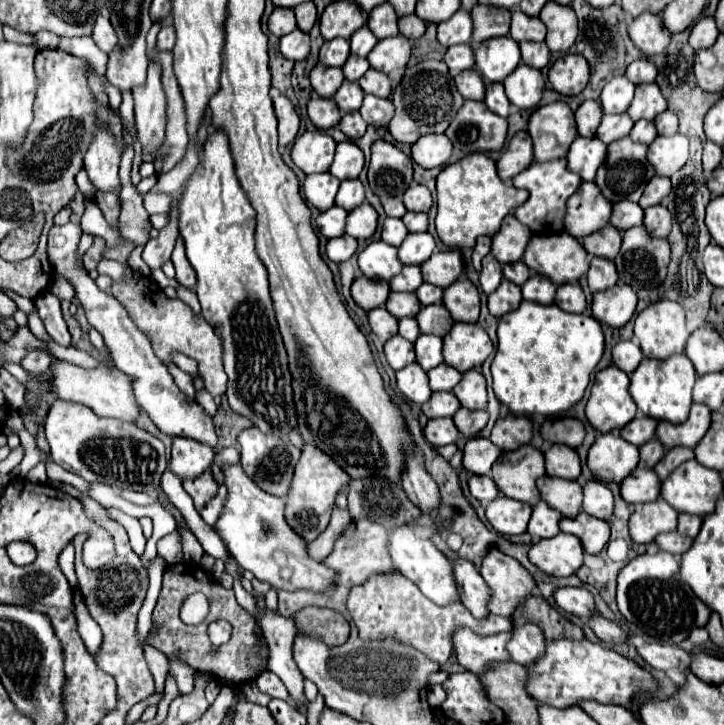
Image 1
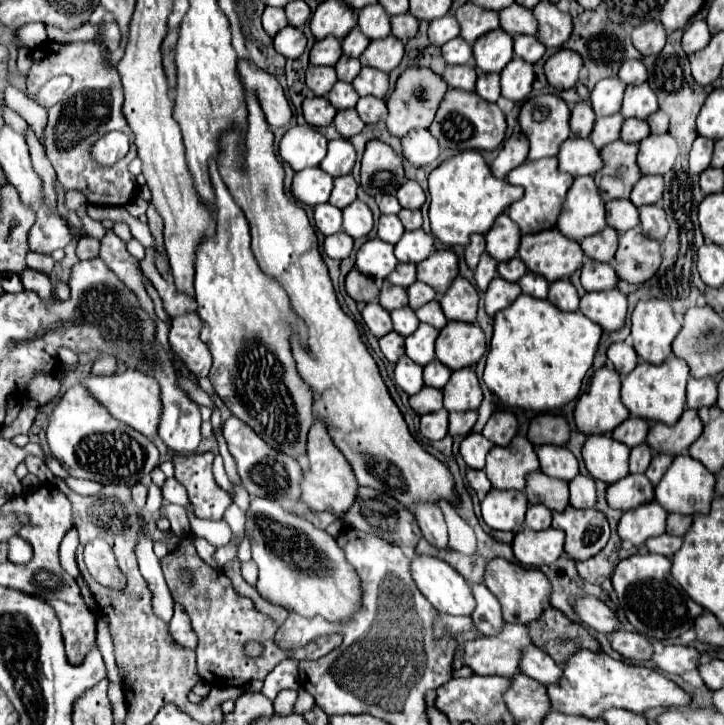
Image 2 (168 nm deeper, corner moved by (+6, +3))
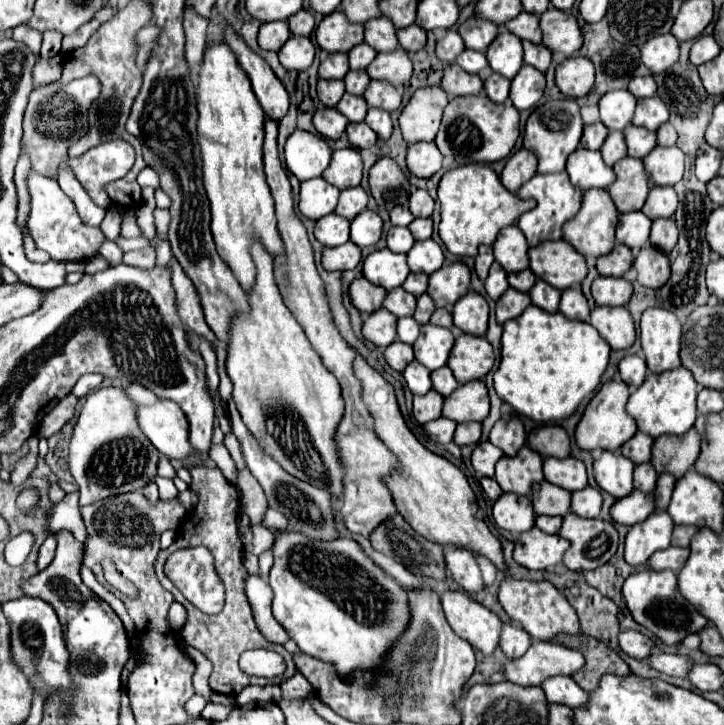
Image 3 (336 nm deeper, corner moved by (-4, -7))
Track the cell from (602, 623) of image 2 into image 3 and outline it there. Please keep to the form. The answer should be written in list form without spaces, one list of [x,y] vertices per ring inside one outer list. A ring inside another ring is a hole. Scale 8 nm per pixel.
[[[621,630],[619,632],[619,646],[623,652],[627,652],[629,656],[639,658],[639,660],[645,660],[653,650],[651,638],[647,638],[645,634],[641,634],[637,630]]]

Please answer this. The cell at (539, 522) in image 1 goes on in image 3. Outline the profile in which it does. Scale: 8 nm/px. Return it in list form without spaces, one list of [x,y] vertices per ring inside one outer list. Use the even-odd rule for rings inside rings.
[[[537,516],[535,520],[535,526],[547,534],[557,534],[559,528],[561,528],[561,518],[557,516]]]

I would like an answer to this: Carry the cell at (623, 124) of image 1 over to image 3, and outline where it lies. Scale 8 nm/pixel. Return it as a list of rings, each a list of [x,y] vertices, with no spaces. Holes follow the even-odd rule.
[[[621,130],[609,132],[609,136],[605,138],[605,142],[601,146],[601,154],[603,154],[605,164],[609,164],[609,166],[613,166],[623,156],[627,156],[627,144],[625,144],[625,136]]]

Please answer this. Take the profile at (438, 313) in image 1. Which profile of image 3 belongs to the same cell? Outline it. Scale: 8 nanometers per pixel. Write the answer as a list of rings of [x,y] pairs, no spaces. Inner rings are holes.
[[[437,308],[435,312],[433,312],[433,316],[431,316],[431,320],[429,320],[431,324],[435,324],[435,326],[443,326],[443,328],[453,328],[453,318],[451,318],[451,314],[445,310],[445,308]]]

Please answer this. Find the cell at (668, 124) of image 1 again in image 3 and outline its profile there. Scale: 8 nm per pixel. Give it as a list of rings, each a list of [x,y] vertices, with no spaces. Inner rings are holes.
[[[665,122],[659,130],[657,130],[657,144],[659,146],[673,146],[677,142],[677,132],[675,132],[675,128],[669,124],[669,122]]]

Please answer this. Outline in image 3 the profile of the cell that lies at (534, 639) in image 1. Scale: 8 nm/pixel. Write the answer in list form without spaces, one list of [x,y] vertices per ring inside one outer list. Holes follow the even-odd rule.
[[[549,676],[541,684],[541,688],[551,704],[565,704],[569,708],[575,708],[575,706],[583,706],[587,702],[587,692],[581,690],[571,680],[571,676]]]

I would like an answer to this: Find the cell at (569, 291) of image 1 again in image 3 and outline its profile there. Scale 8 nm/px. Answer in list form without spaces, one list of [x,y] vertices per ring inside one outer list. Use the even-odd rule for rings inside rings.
[[[575,286],[575,288],[567,288],[567,292],[561,292],[559,312],[569,320],[581,320],[581,322],[589,320],[589,306],[581,288]]]

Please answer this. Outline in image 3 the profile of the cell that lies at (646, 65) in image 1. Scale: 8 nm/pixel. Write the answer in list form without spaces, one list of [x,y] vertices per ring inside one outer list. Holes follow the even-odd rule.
[[[643,76],[643,78],[633,78],[631,84],[629,84],[629,92],[637,98],[649,98],[649,96],[655,96],[655,80],[653,76]]]

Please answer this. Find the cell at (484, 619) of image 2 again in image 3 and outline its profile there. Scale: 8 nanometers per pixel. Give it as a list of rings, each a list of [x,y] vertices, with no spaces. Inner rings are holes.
[[[503,622],[501,638],[499,638],[499,648],[503,650],[503,654],[507,658],[523,656],[523,652],[527,652],[529,644],[531,644],[531,636],[523,628],[519,628],[515,624]]]

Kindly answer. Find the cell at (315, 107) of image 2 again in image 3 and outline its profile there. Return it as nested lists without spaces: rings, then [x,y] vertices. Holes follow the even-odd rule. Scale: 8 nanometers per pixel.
[[[319,108],[313,116],[313,124],[317,128],[317,132],[323,136],[323,138],[331,138],[331,140],[337,140],[345,128],[347,128],[347,118],[343,114],[337,112],[337,108]]]

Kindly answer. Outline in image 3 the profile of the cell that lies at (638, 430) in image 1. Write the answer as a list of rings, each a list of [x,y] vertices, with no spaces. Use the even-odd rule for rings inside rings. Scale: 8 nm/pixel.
[[[637,432],[629,442],[621,446],[621,454],[631,458],[635,464],[643,464],[651,460],[651,448],[653,448],[653,438],[645,432]]]

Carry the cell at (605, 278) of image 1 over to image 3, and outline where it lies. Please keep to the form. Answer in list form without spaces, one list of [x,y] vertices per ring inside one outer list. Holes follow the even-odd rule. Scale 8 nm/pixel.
[[[599,276],[591,286],[591,294],[599,306],[625,306],[633,294],[633,284],[623,278]]]

